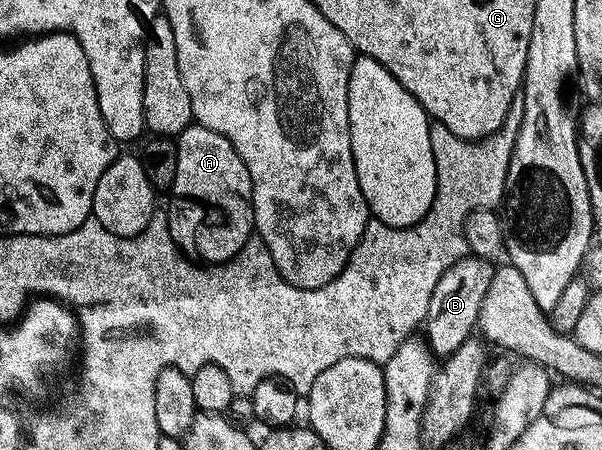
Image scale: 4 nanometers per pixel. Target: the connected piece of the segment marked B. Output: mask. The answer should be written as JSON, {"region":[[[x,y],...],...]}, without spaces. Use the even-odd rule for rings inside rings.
{"region":[[[468,258],[453,265],[445,278],[437,282],[437,290],[433,290],[433,302],[429,302],[425,325],[425,340],[436,357],[451,356],[476,335],[481,306],[485,306],[485,298],[493,286],[496,271],[496,265],[490,260]]]}

